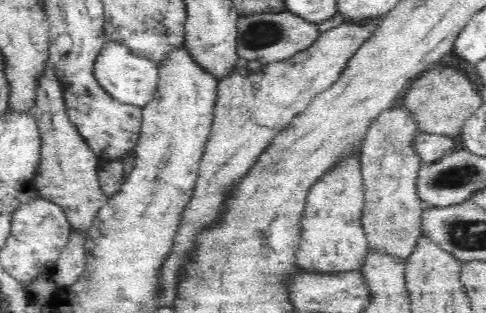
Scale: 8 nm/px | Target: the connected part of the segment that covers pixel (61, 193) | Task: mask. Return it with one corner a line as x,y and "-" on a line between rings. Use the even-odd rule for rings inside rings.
46,67
46,73
40,77
40,89
36,97
33,118
41,136
41,163
36,173
36,186
39,187
41,198
62,207
69,219
72,231
86,230
91,226
98,210
106,205
108,197
102,192
99,184
98,158
92,154
90,148
66,113
65,101
61,85
53,69

